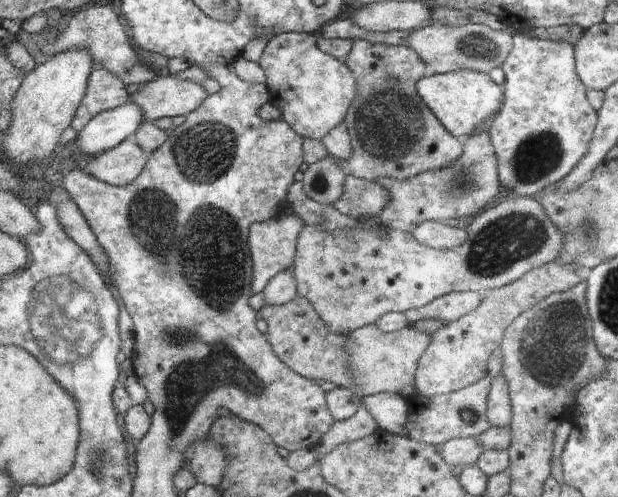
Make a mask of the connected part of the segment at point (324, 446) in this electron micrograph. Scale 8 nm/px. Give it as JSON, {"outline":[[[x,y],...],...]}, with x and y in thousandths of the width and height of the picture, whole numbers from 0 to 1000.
{"outline":[[[584,813],[574,835],[542,847],[537,861],[523,877],[519,893],[510,903],[521,920],[550,893],[570,891],[602,875],[612,861],[602,833],[597,833],[589,813]]]}

